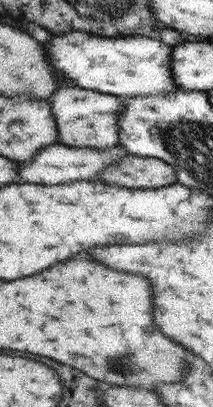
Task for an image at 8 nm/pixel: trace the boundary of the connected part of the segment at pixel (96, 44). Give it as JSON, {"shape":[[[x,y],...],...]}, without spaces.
{"shape":[[[87,31],[55,33],[46,44],[47,62],[75,87],[102,91],[118,97],[147,96],[177,91],[171,76],[171,49],[157,38],[143,35],[107,37]]]}

